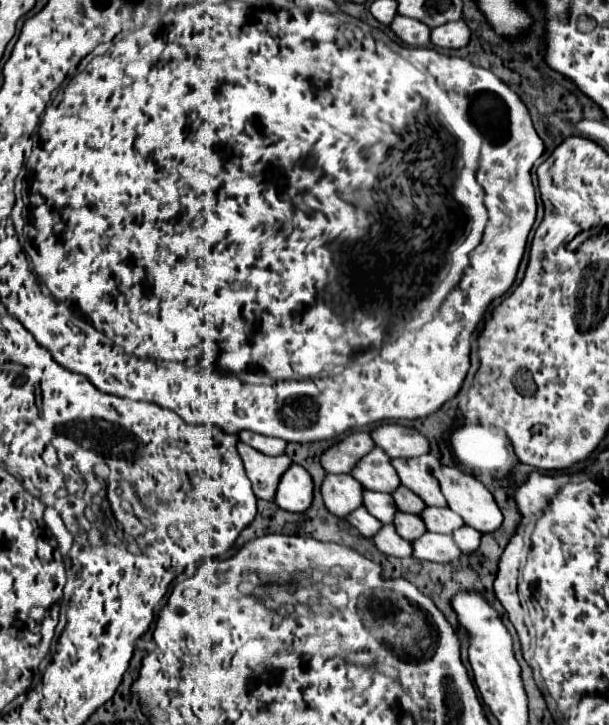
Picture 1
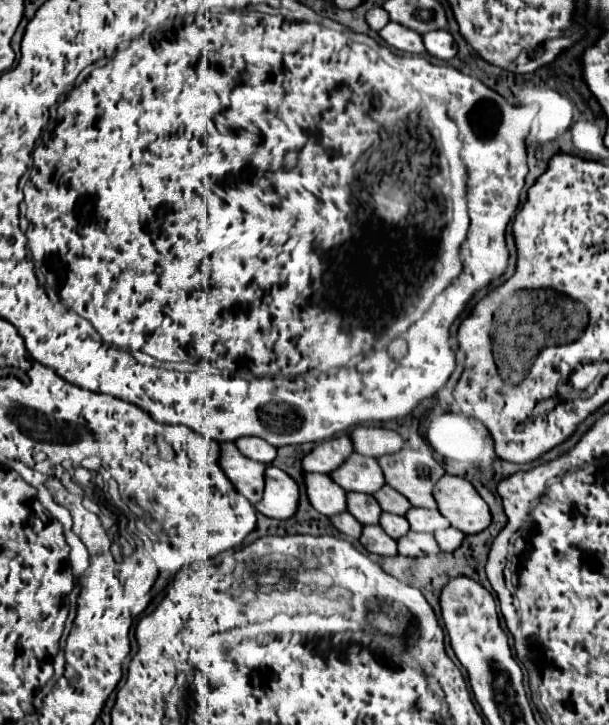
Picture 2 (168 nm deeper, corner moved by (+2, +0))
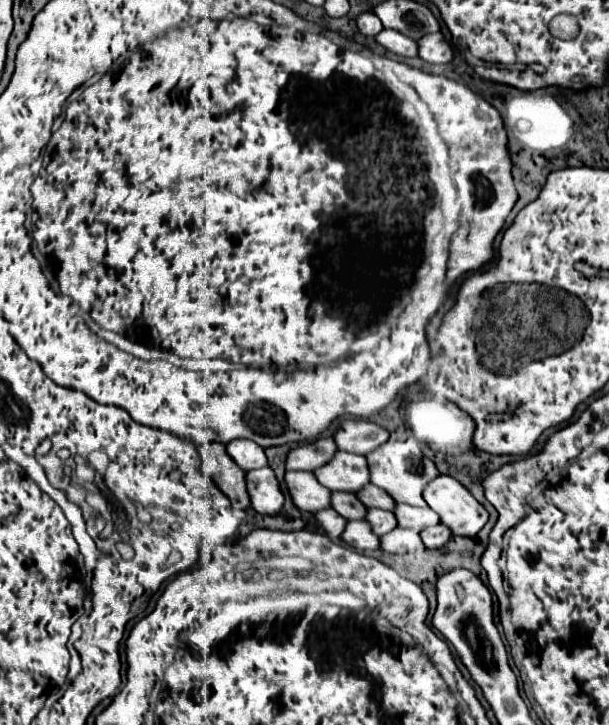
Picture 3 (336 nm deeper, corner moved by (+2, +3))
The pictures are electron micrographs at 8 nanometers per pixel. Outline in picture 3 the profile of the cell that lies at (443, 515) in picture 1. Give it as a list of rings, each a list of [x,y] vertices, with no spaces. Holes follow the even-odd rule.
[[[397,503],[393,513],[397,517],[399,527],[411,529],[412,531],[421,531],[429,525],[439,523],[437,515],[429,507],[413,507],[413,505],[405,505],[405,503]]]

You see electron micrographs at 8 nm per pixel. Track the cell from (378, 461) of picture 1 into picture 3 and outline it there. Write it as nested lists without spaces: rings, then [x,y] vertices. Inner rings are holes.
[[[337,451],[329,463],[313,471],[315,479],[331,492],[356,493],[369,483],[369,469],[365,467],[365,457],[353,453]]]

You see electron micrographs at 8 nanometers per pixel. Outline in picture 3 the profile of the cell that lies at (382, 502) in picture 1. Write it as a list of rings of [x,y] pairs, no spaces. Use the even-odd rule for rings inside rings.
[[[331,493],[331,507],[349,519],[363,519],[365,517],[365,505],[355,497],[355,493]]]

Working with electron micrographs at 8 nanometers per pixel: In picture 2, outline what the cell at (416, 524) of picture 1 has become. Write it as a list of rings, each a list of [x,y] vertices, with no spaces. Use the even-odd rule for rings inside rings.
[[[383,512],[381,514],[381,520],[379,520],[381,528],[387,530],[387,534],[391,538],[401,538],[409,532],[409,522],[405,520],[405,516],[397,516],[397,514],[389,514],[389,512]]]

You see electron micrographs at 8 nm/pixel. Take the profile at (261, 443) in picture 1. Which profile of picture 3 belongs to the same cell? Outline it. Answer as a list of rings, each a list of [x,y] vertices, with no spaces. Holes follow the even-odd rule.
[[[235,439],[233,443],[229,443],[227,453],[243,471],[259,469],[259,467],[267,465],[267,457],[265,457],[263,449],[257,447],[257,443],[249,443],[245,439]]]

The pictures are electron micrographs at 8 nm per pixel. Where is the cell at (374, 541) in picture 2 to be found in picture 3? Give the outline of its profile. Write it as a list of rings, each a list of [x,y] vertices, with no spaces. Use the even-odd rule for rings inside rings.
[[[347,521],[341,539],[359,551],[379,549],[379,537],[373,535],[373,531],[369,531],[369,523],[365,521]]]

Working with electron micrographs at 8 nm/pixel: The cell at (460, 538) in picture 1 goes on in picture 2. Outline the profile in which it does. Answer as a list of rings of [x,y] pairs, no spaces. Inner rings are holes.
[[[447,528],[447,530],[437,530],[435,538],[437,538],[443,552],[455,552],[463,544],[465,534],[457,528]]]

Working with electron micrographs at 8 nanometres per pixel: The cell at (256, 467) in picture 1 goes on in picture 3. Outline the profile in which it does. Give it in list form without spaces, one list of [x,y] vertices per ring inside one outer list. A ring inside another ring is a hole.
[[[207,443],[197,447],[199,469],[209,477],[223,495],[231,501],[233,511],[245,511],[249,507],[249,495],[245,491],[245,471],[237,467],[221,443]]]

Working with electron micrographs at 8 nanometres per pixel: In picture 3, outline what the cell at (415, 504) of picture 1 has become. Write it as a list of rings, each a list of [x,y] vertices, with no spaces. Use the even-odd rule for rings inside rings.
[[[367,483],[355,495],[359,497],[359,501],[365,507],[377,507],[377,509],[385,509],[385,511],[393,511],[395,509],[395,501],[389,499],[389,495],[385,495],[385,491],[381,491],[379,487],[373,487],[371,483]]]

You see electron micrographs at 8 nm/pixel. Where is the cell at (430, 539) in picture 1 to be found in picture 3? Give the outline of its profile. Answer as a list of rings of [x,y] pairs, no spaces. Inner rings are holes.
[[[395,527],[387,535],[381,535],[379,543],[381,543],[381,549],[387,553],[409,553],[409,551],[425,549],[419,533],[411,529],[401,529],[401,527]]]

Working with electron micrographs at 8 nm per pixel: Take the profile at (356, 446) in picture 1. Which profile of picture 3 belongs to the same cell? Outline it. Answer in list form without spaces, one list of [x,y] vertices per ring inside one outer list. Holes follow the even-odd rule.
[[[319,439],[307,445],[299,445],[295,449],[291,449],[287,453],[287,461],[285,461],[285,469],[291,471],[313,471],[321,465],[325,465],[331,455],[337,453],[337,447],[333,443],[333,439]]]

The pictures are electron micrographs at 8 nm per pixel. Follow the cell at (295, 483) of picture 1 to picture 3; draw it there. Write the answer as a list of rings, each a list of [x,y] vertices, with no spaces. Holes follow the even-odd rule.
[[[269,467],[253,469],[245,473],[247,493],[251,499],[251,507],[261,515],[275,515],[283,507],[283,493],[279,489],[279,481]]]

